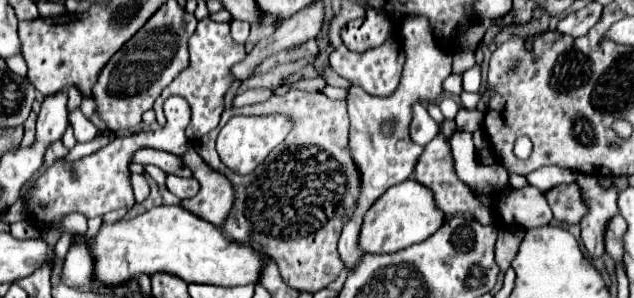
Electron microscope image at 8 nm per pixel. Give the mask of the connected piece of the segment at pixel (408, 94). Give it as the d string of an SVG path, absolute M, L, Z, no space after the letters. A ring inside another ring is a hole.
M425 16L408 17L400 22L400 39L405 50L405 66L401 74L399 88L387 96L377 98L361 90L359 86L353 86L347 96L349 104L349 116L351 116L351 136L349 146L353 150L355 164L361 172L361 196L357 200L357 210L349 224L345 224L343 234L338 241L338 252L345 264L345 270L353 270L357 262L363 258L363 250L359 248L359 228L363 222L363 216L375 200L387 192L391 186L407 180L413 176L415 164L419 156L423 154L423 146L415 144L409 138L409 122L411 122L411 104L413 102L433 102L441 96L441 84L451 74L451 52L437 48L435 38L431 36L431 24ZM393 122L393 132L383 134L381 124Z

